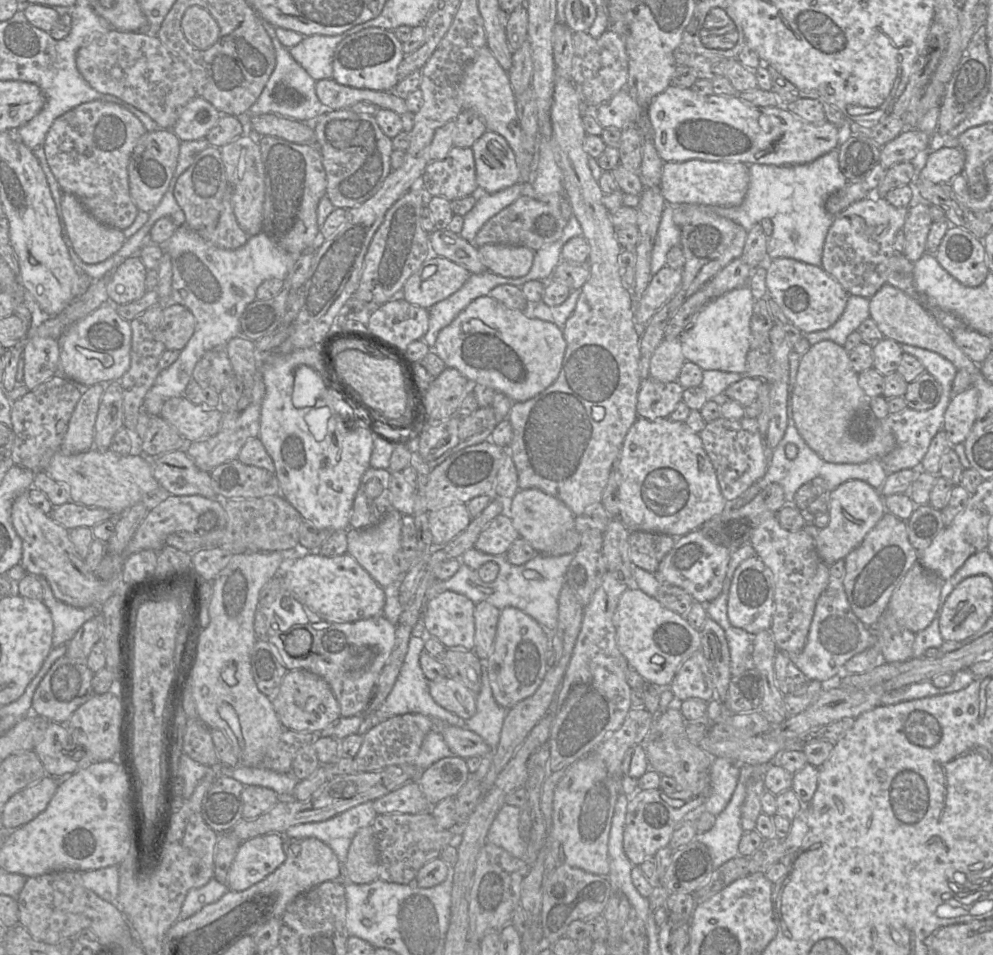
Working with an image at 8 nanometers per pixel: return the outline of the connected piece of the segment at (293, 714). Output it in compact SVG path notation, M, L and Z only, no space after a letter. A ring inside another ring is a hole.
M305 670L288 671L278 694L271 701L282 726L296 732L318 733L341 717L340 705L330 685L320 676Z

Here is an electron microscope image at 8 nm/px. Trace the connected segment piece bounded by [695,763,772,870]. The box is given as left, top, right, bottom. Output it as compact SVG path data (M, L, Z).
M739 765L738 782L730 802L709 831L695 836L709 849L714 870L739 855L739 843L745 833L741 826L741 808L746 798L747 781L751 777L764 777L771 765Z

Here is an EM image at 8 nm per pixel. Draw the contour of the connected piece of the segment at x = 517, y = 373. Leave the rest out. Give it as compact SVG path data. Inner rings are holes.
M488 296L472 301L437 337L433 351L447 368L457 369L469 381L482 384L505 394L513 402L529 400L555 382L562 368L566 351L563 330L555 324L539 319L529 319L516 309Z

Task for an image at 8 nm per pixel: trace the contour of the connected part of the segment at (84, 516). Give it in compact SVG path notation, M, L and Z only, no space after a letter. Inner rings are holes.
M72 501L54 507L49 515L69 531L77 527L93 528L106 520L116 519L106 509L89 507Z

